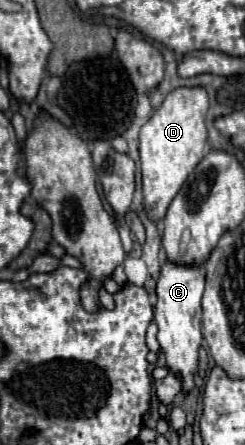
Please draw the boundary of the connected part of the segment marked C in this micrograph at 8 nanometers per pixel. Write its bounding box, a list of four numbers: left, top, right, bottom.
[154,262,204,394]

